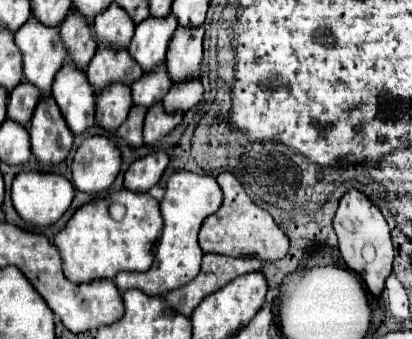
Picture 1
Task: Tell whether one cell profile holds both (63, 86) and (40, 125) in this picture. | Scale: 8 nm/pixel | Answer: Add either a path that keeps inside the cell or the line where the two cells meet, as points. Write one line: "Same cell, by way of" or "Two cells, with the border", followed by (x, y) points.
Two cells, with the border (50, 96), (53, 96), (56, 105), (59, 105), (60, 113), (63, 113), (64, 121), (67, 121), (68, 129), (71, 129), (71, 132), (75, 135)

